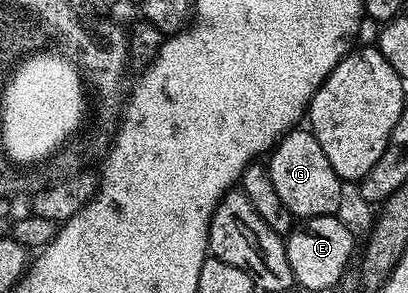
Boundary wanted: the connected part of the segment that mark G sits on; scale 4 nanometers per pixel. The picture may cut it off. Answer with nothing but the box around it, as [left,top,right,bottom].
[268,128,343,220]

